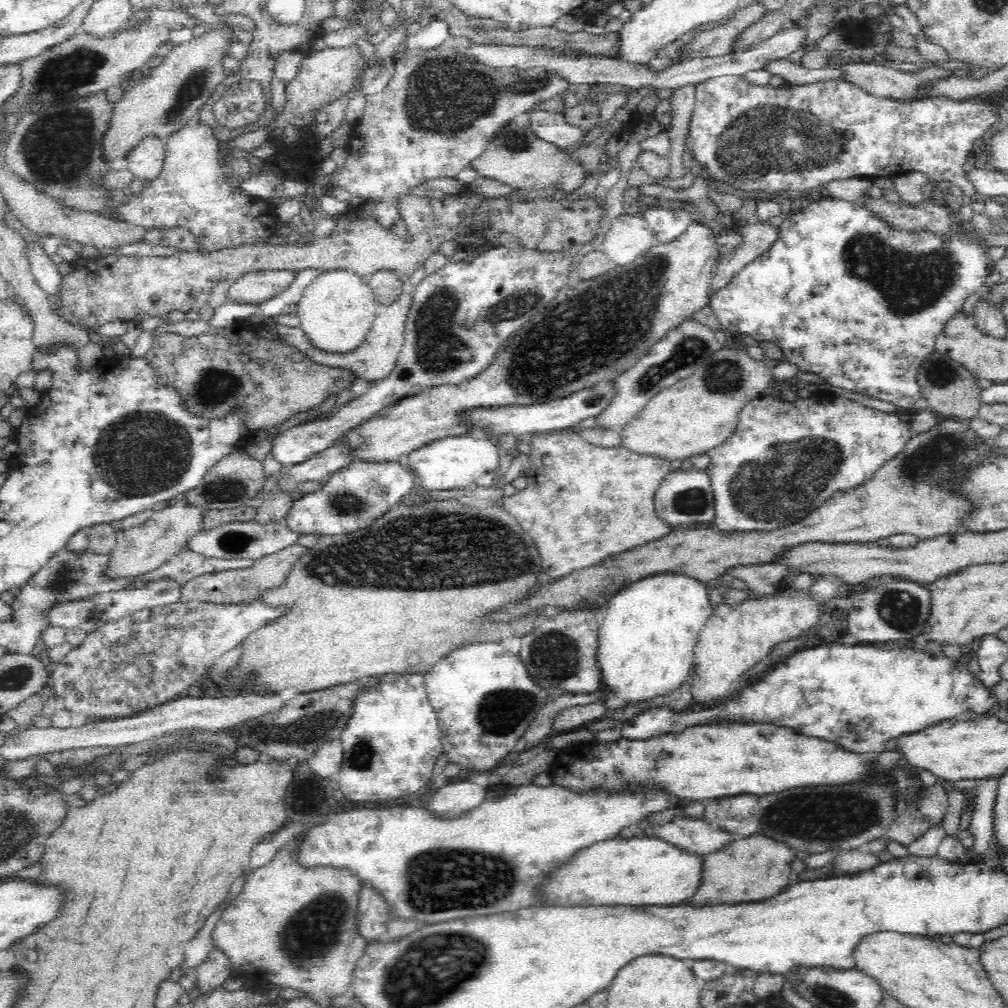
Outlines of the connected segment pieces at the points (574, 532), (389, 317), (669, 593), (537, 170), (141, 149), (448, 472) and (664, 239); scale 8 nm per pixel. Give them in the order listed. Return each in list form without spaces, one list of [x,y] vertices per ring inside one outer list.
[[[570,429],[531,433],[526,460],[528,462],[523,470],[526,487],[500,498],[499,504],[534,538],[542,557],[542,572],[554,580],[596,567],[606,559],[613,559],[613,556],[636,551],[674,530],[673,525],[657,512],[654,499],[664,476],[675,467],[669,462],[637,455],[620,446],[594,445],[586,442],[576,430]]]
[[[408,288],[404,294],[399,296],[399,299],[394,304],[387,306],[383,312],[377,313],[364,342],[359,344],[354,350],[346,353],[326,352],[316,347],[300,327],[292,328],[292,326],[284,326],[281,323],[271,326],[275,326],[277,334],[282,340],[289,341],[290,344],[301,349],[306,356],[317,361],[318,364],[324,366],[341,365],[342,368],[349,368],[357,374],[357,378],[362,378],[364,382],[372,385],[375,382],[384,380],[396,366],[405,341],[405,322],[410,308],[410,295],[410,288]]]
[[[660,572],[630,583],[606,603],[601,613],[598,639],[598,661],[602,665],[604,687],[615,690],[627,704],[646,701],[658,691],[673,692],[689,682],[698,632],[713,610],[706,583],[686,572]]]
[[[514,118],[499,126],[499,130],[487,142],[486,149],[474,157],[474,160],[470,160],[467,167],[472,168],[480,178],[498,180],[518,189],[537,190],[557,183],[559,188],[571,193],[579,186],[587,189],[590,187],[589,182],[587,184],[579,180],[583,176],[580,164],[567,154],[562,154],[556,146],[537,138],[521,118]]]
[[[147,134],[136,144],[121,162],[136,178],[154,179],[162,171],[165,160],[165,144],[154,134]]]
[[[476,434],[459,437],[448,437],[434,441],[424,448],[411,452],[407,457],[407,464],[412,465],[419,478],[419,488],[428,490],[458,490],[462,488],[490,488],[501,483],[498,477],[498,464],[503,453],[500,446],[496,446],[495,438]]]
[[[647,209],[643,214],[650,225],[656,246],[674,242],[692,222],[690,214],[682,209]]]

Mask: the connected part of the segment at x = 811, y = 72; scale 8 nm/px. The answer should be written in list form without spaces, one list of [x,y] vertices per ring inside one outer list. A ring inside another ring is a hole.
[[[787,58],[772,60],[762,69],[766,69],[772,75],[781,76],[785,83],[791,85],[804,85],[821,82],[822,80],[840,79],[844,78],[846,74],[846,71],[841,68],[804,68],[804,66],[789,61]]]

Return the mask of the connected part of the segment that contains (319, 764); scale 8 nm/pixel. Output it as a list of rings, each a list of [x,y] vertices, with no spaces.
[[[341,737],[334,738],[316,749],[307,759],[312,772],[324,779],[337,777],[343,763],[343,744]]]

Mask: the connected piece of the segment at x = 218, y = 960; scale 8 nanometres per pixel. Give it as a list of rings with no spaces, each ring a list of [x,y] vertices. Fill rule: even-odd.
[[[213,946],[212,950],[208,952],[206,960],[196,969],[196,984],[201,987],[201,992],[206,992],[210,988],[220,986],[226,978],[232,976],[233,962],[221,948]]]

